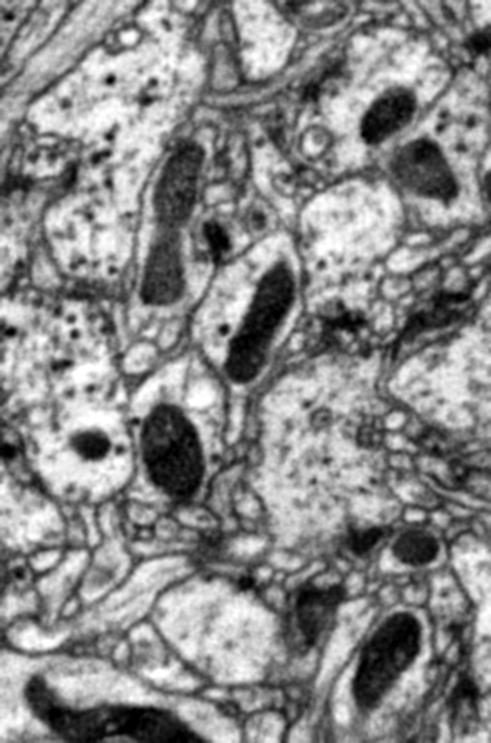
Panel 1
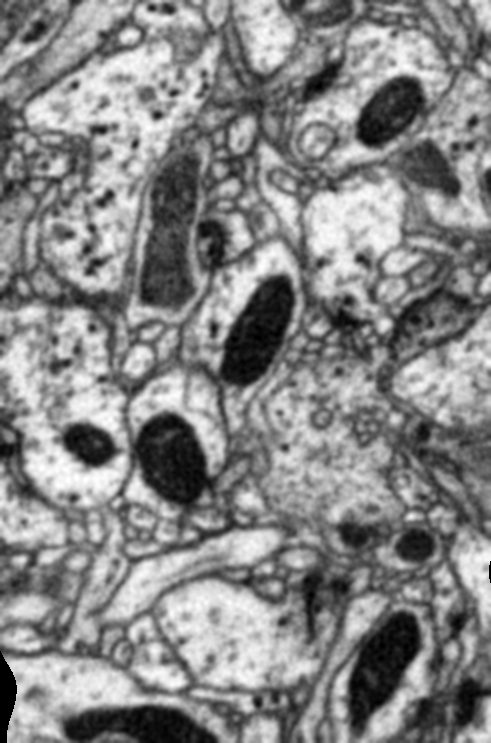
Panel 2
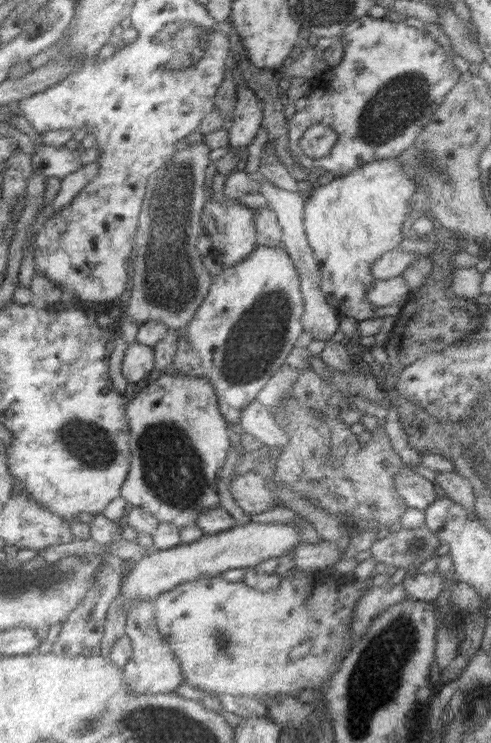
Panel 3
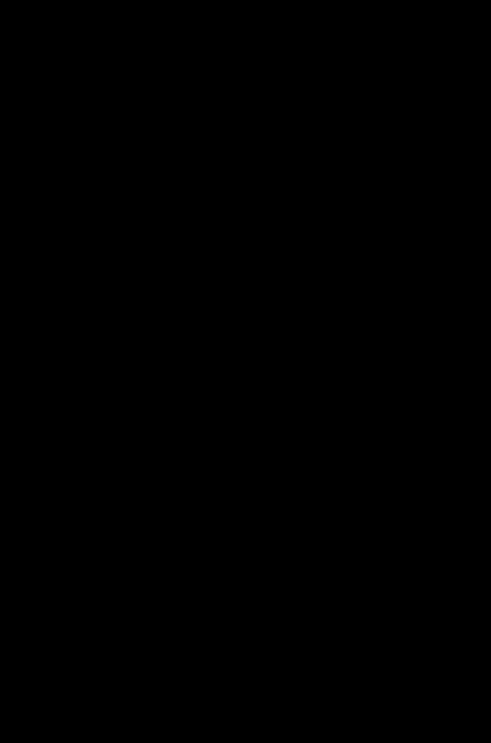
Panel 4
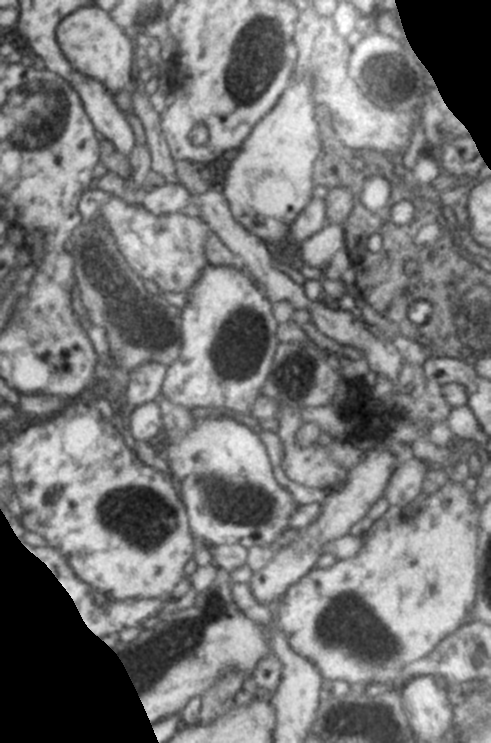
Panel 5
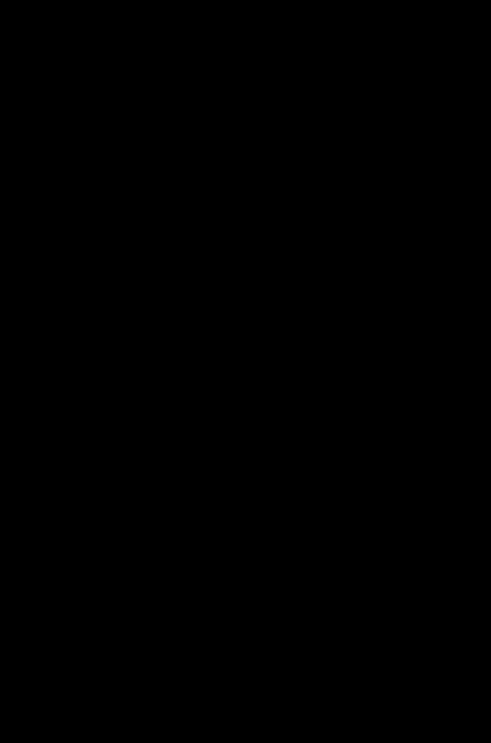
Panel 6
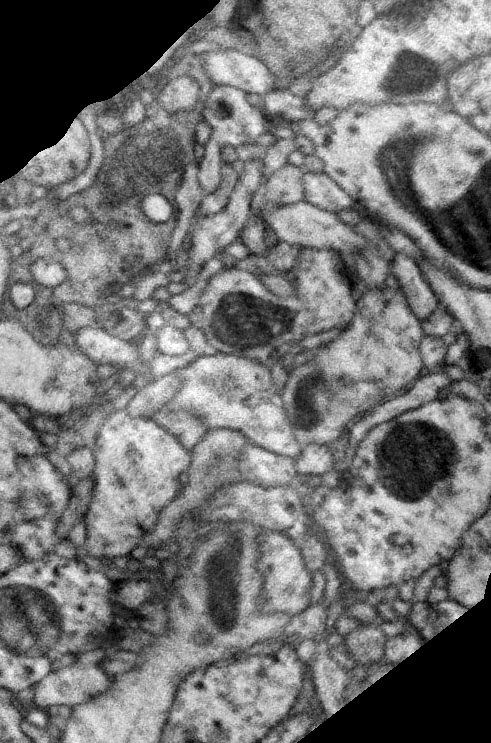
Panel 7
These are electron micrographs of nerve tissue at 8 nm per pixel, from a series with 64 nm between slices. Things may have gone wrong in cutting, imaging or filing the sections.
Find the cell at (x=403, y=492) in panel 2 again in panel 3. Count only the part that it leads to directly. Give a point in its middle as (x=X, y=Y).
(x=419, y=493)

